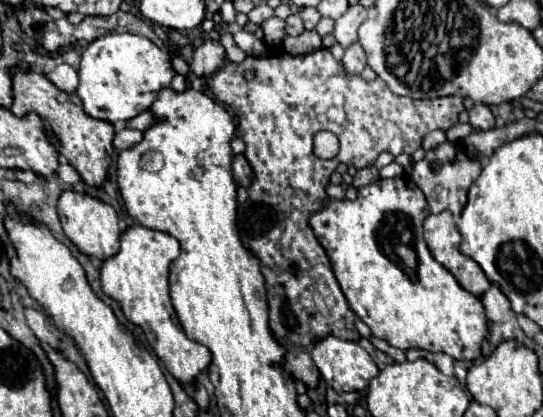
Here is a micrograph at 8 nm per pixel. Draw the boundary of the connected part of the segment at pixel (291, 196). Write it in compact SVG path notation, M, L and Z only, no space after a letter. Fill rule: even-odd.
M318 49L318 51L312 51L312 53L306 53L306 55L290 55L290 53L282 53L282 51L270 51L268 55L262 55L262 57L246 57L242 63L226 63L224 67L220 67L212 77L208 77L208 89L216 95L218 101L222 101L224 105L236 109L236 117L238 117L238 131L240 131L240 139L246 143L246 159L248 163L252 165L254 169L254 181L252 185L248 187L248 201L240 207L238 211L238 233L242 237L242 243L260 259L260 265L262 265L262 273L266 277L266 293L268 293L268 307L270 307L270 329L274 331L274 335L282 341L282 345L288 349L286 353L286 371L298 379L300 375L300 381L304 381L308 387L316 387L318 383L318 369L314 369L314 363L312 363L312 357L310 357L310 349L312 345L322 339L324 335L336 335L340 339L346 339L346 341L358 341L360 335L354 327L354 313L352 309L348 307L348 301L344 297L344 293L340 291L340 285L332 273L332 265L322 249L322 245L318 243L312 227L310 227L310 217L324 209L328 205L328 195L326 195L326 187L330 185L330 175L334 173L337 167L337 163L346 163L348 167L356 167L356 169L364 169L364 167L372 167L376 157L382 153L382 151L388 151L392 155L400 155L400 153L408 153L412 155L420 145L422 145L422 137L428 133L428 131L434 131L434 129L450 129L452 125L458 123L458 113L464 109L462 105L462 99L460 97L436 97L436 99L412 99L412 97L402 97L402 95L396 95L388 89L388 85L376 77L374 81L364 81L360 75L352 75L348 73L340 61L334 59L334 55L330 53L330 49ZM246 69L256 69L256 77L252 81L244 81L244 71ZM318 131L332 131L334 135L338 135L338 141L340 141L340 153L334 157L334 159L324 160L318 159L312 151L312 139L314 139L314 133Z

